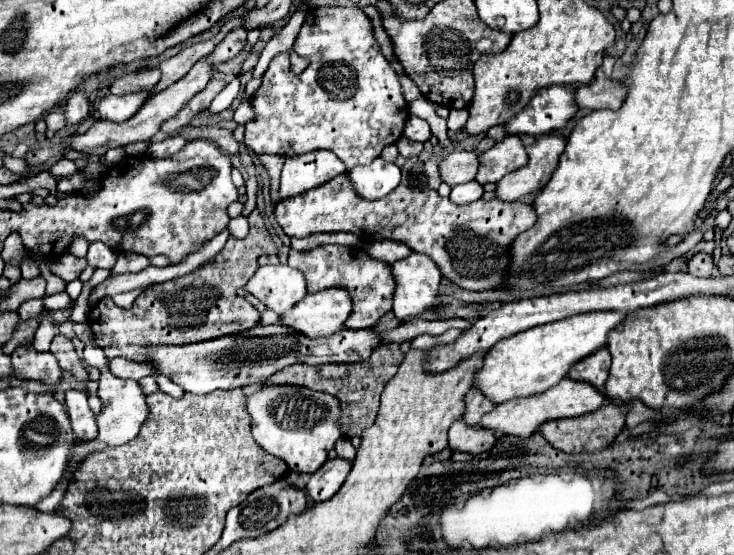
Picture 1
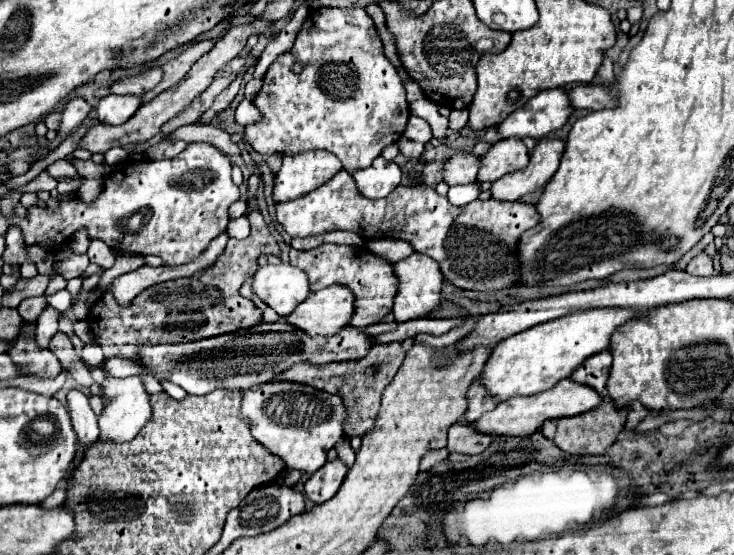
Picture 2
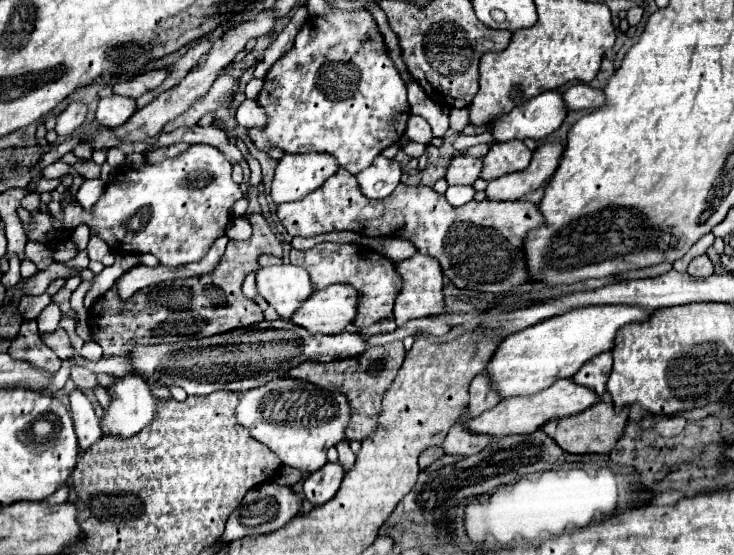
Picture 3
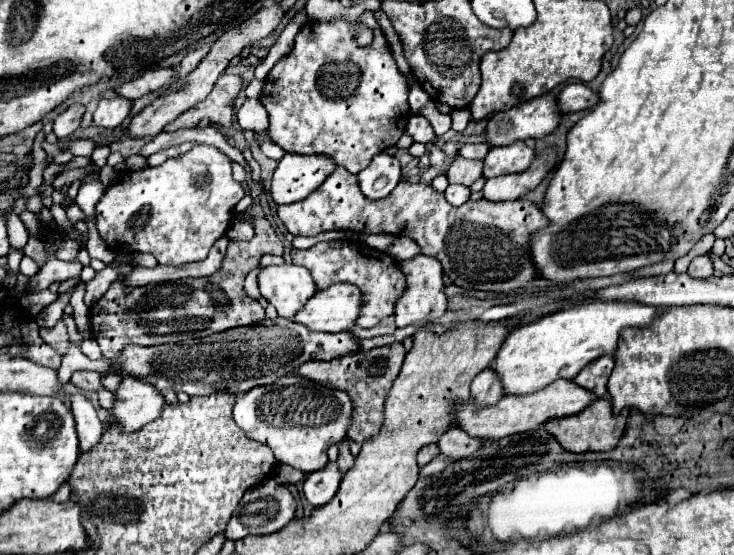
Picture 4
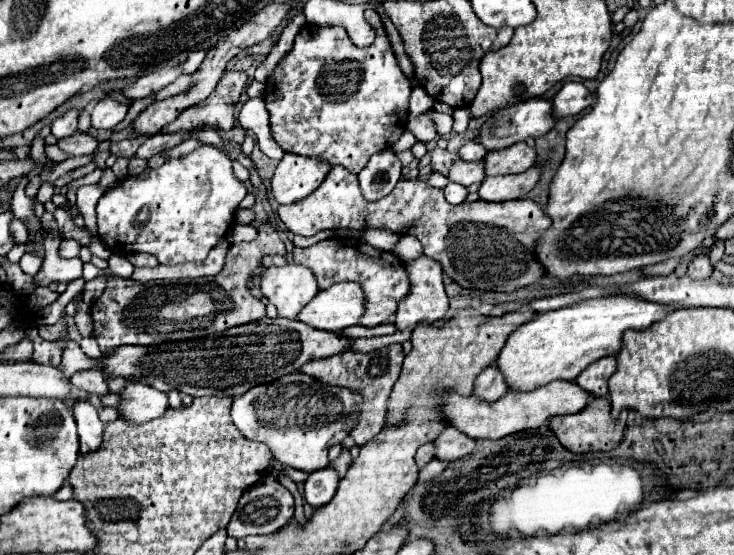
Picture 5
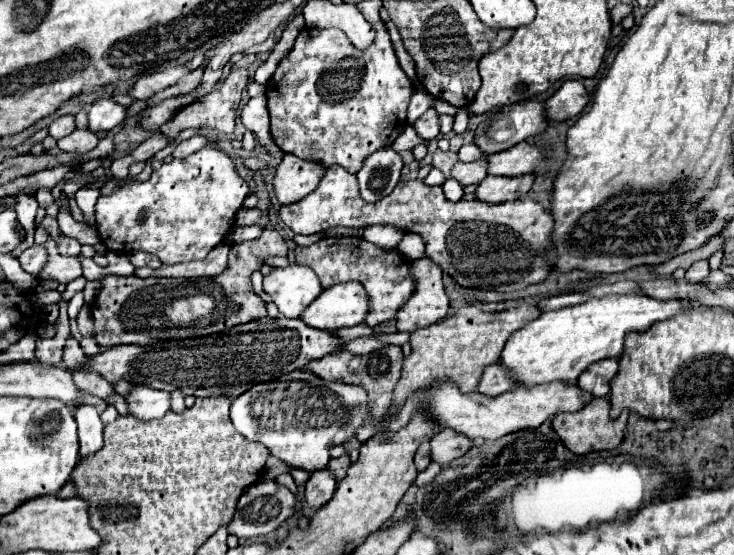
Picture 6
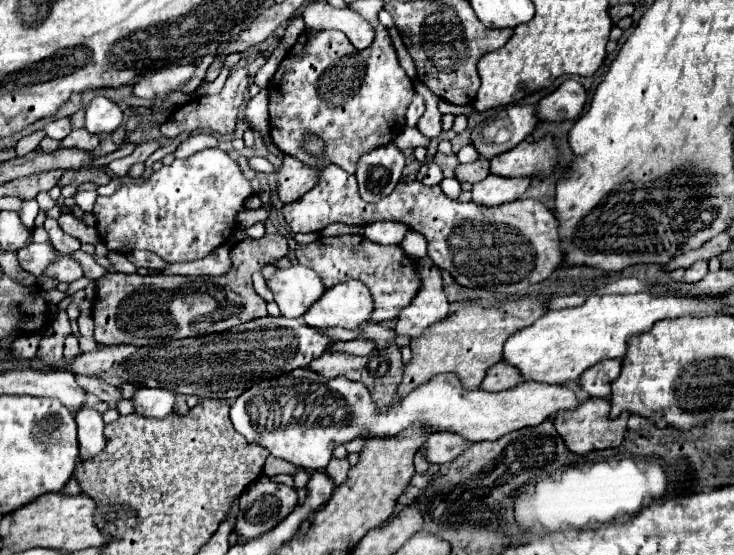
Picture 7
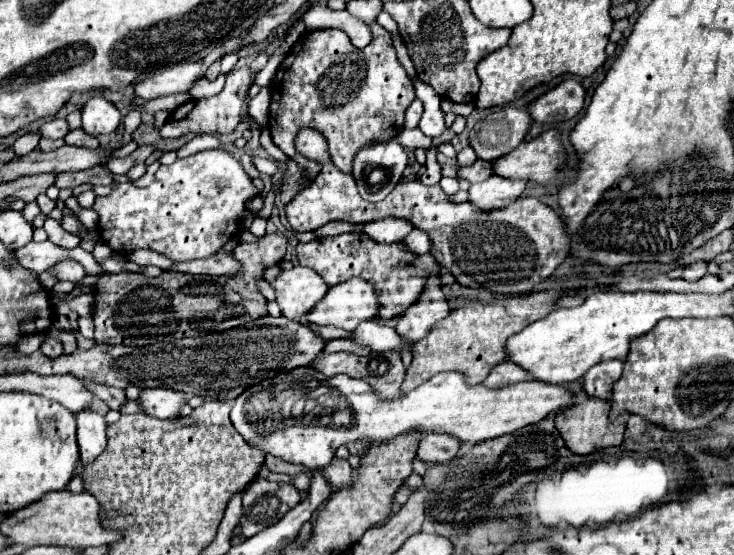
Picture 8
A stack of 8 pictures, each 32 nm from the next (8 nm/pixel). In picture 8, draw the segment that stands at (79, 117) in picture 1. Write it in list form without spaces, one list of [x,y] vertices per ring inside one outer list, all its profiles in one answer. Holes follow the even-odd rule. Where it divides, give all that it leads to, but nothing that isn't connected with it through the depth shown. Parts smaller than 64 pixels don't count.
[[[54,118],[54,120],[46,122],[46,124],[40,128],[40,132],[42,132],[44,138],[56,140],[56,138],[64,138],[64,136],[70,132],[70,128],[68,128],[68,122],[66,122],[66,120]]]

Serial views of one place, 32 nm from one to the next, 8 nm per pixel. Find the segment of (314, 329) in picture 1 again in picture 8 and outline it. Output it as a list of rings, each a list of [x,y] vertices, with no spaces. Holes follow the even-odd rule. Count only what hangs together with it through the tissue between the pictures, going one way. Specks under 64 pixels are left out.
[[[350,278],[328,288],[326,296],[306,314],[306,322],[354,330],[360,322],[374,320],[376,312],[378,304],[376,294],[372,294],[372,286],[364,280]]]

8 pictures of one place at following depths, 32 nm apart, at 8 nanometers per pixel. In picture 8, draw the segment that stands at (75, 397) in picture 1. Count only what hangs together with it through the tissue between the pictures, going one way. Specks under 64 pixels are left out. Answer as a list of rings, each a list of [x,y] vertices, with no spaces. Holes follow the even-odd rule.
[[[84,410],[76,414],[78,420],[78,446],[80,446],[80,460],[82,464],[90,464],[96,456],[100,456],[106,448],[106,420],[94,412]]]

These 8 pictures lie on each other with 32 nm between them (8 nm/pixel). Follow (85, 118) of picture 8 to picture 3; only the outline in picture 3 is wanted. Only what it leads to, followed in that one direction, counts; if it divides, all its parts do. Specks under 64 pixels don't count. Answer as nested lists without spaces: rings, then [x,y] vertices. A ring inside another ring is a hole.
[[[108,96],[102,98],[96,110],[96,122],[106,128],[116,128],[124,124],[136,112],[136,100],[126,96]]]

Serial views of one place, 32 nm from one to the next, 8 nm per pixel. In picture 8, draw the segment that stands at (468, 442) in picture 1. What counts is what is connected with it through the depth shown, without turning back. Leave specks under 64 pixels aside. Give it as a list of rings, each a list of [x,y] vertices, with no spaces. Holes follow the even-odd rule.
[[[428,432],[420,446],[418,446],[418,458],[422,458],[426,464],[444,464],[450,462],[458,456],[462,448],[462,442],[456,436],[448,436],[448,434],[434,434]]]

